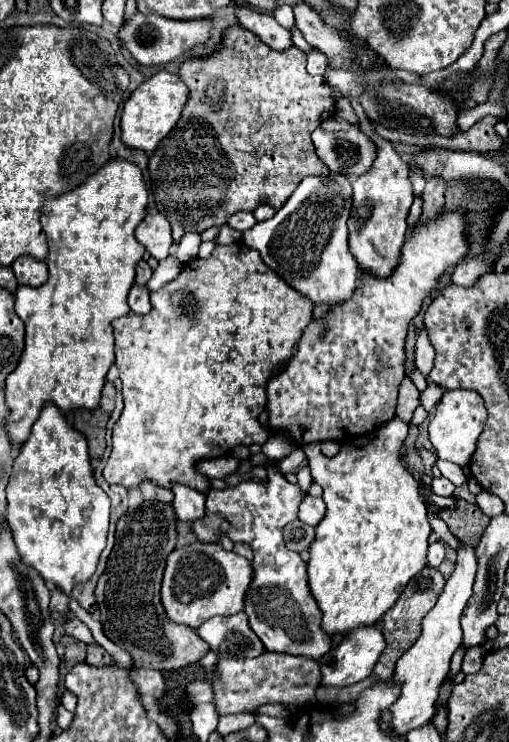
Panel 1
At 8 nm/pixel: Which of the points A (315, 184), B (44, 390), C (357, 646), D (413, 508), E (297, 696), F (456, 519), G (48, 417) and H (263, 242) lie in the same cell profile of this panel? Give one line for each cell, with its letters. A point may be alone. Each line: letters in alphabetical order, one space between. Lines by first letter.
A H
B
C
D
E
F
G

